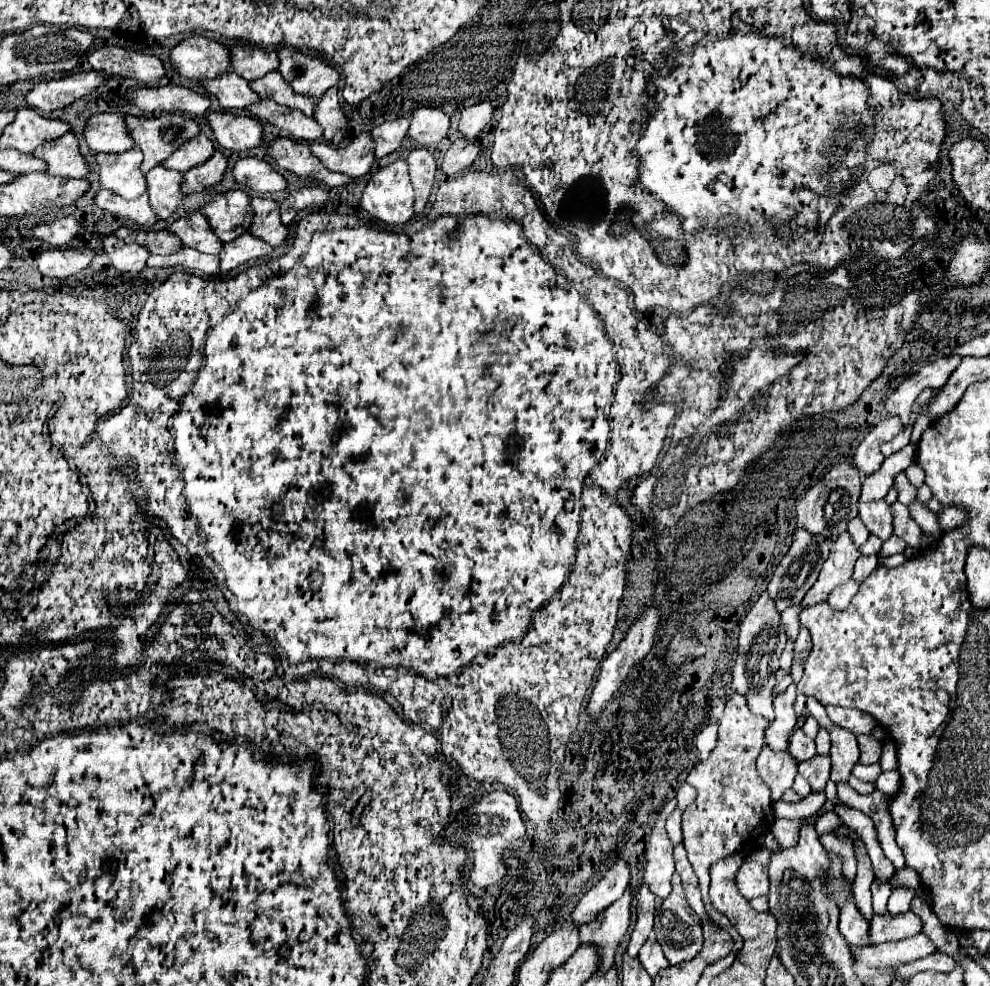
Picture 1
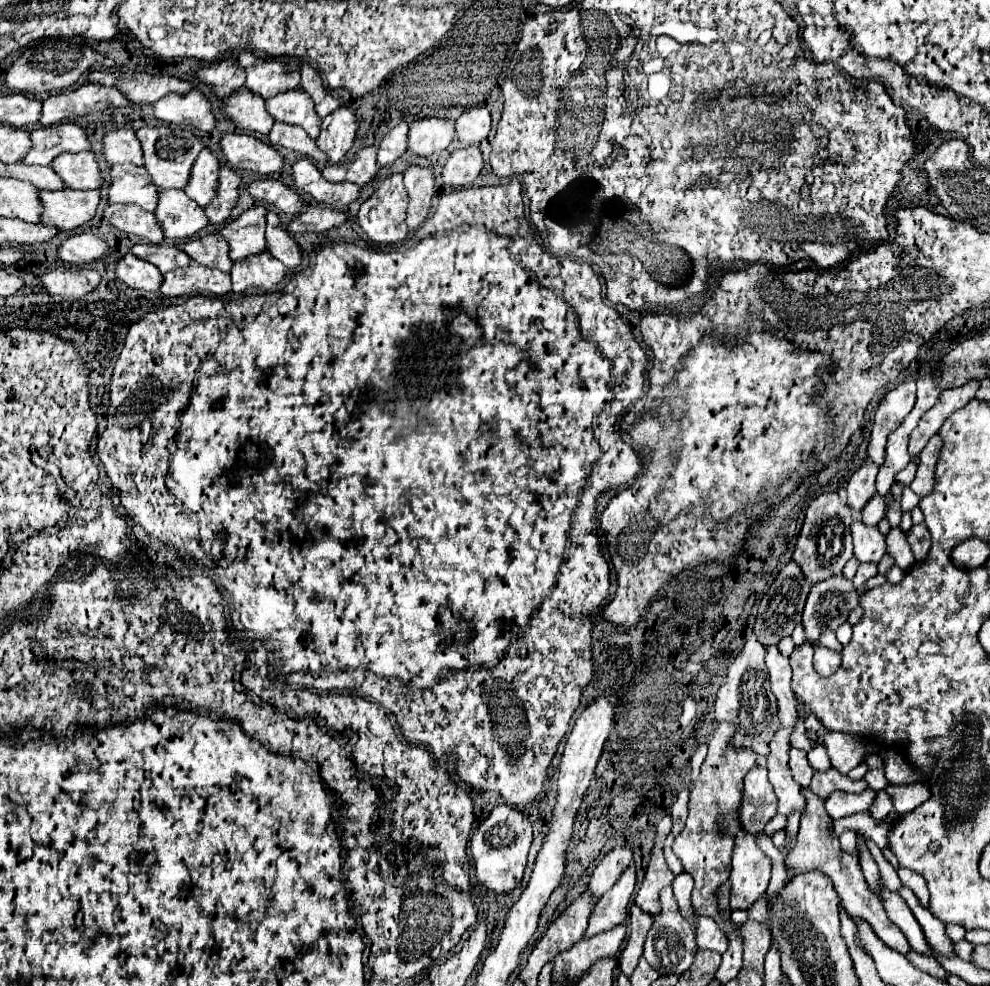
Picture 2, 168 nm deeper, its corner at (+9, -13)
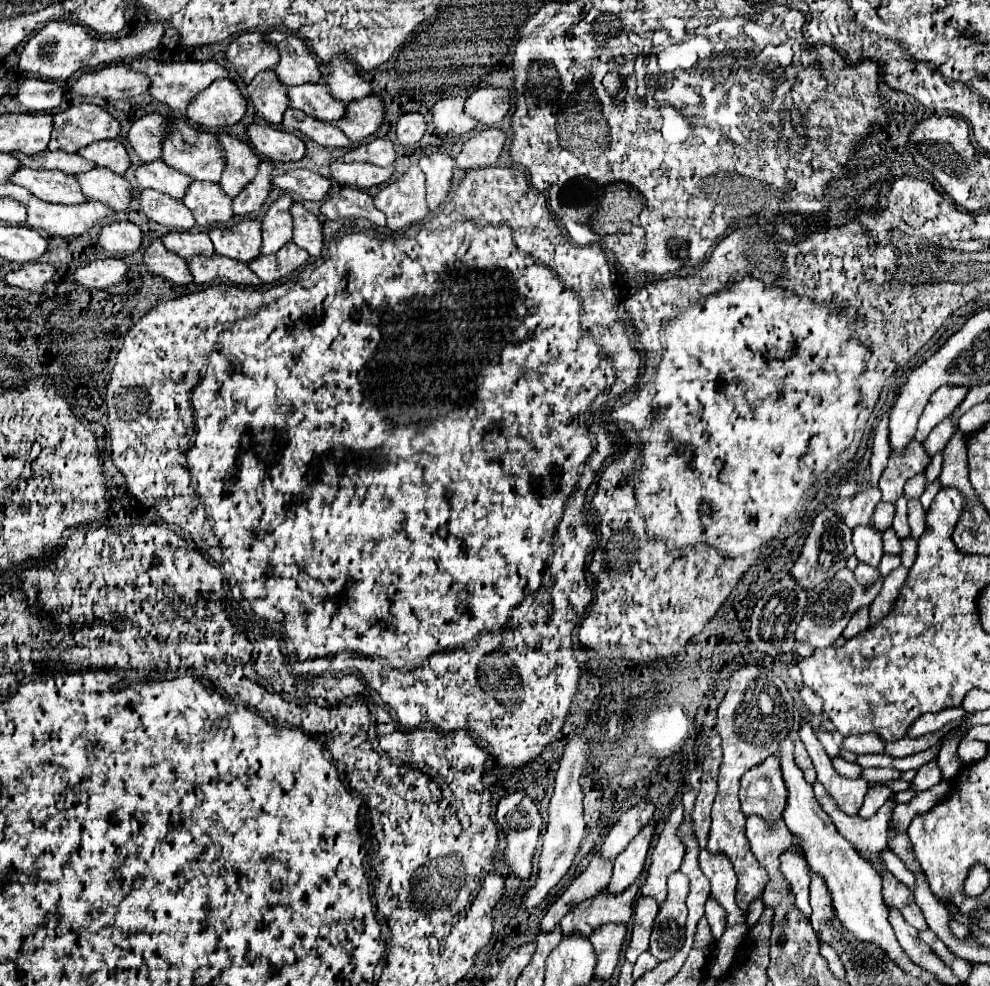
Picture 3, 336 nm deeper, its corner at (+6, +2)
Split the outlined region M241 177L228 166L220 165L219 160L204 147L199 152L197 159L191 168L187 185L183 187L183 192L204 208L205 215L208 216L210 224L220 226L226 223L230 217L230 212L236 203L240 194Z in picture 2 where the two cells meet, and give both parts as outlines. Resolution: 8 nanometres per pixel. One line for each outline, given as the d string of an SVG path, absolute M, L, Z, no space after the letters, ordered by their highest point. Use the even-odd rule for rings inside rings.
M206 147L202 148L194 160L187 185L183 187L183 192L189 196L189 199L204 209L213 200L220 167L220 162L214 154Z
M228 166L220 167L213 200L204 209L210 224L220 226L226 223L231 210L238 201L240 186L242 185L241 180L241 177Z

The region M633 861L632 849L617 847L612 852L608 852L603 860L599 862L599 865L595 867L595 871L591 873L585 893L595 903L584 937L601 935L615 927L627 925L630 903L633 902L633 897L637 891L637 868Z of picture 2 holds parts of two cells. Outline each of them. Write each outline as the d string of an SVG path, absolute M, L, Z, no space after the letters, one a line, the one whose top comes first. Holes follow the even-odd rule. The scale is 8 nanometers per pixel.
M617 847L608 852L606 856L595 867L588 879L586 895L590 896L592 901L600 900L605 892L613 888L617 880L620 880L621 874L632 865L634 855L629 847Z
M636 865L621 874L613 888L596 900L584 937L593 937L615 927L627 925L630 903L637 891Z

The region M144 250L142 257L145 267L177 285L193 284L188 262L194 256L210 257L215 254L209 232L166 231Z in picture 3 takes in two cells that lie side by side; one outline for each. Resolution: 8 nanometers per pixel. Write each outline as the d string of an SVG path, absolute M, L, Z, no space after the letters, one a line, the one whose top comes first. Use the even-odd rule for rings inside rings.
M166 231L168 235L160 235L163 245L166 249L176 253L190 262L194 256L210 257L215 254L212 240L209 232L196 231Z
M160 236L154 238L153 242L142 250L142 257L145 267L151 273L177 285L193 284L193 275L190 273L188 262L166 249Z

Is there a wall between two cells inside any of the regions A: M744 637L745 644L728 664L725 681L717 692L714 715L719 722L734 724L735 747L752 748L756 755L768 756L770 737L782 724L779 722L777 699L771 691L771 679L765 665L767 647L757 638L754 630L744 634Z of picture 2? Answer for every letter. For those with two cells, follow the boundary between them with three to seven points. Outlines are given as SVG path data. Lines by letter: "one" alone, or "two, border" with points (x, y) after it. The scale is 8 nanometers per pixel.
A: one

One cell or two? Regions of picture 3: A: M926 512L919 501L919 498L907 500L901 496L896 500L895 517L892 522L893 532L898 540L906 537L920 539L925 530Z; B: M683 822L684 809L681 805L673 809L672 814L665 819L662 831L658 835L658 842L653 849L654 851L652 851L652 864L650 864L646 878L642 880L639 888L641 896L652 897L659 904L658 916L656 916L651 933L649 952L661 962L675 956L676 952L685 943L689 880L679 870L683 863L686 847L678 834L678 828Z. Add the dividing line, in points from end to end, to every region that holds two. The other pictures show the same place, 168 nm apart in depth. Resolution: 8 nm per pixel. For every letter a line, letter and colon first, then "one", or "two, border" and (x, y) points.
A: two, border (907, 500), (906, 519), (910, 532), (909, 536)
B: two, border (679, 870), (673, 872), (666, 879), (666, 895), (658, 903)

